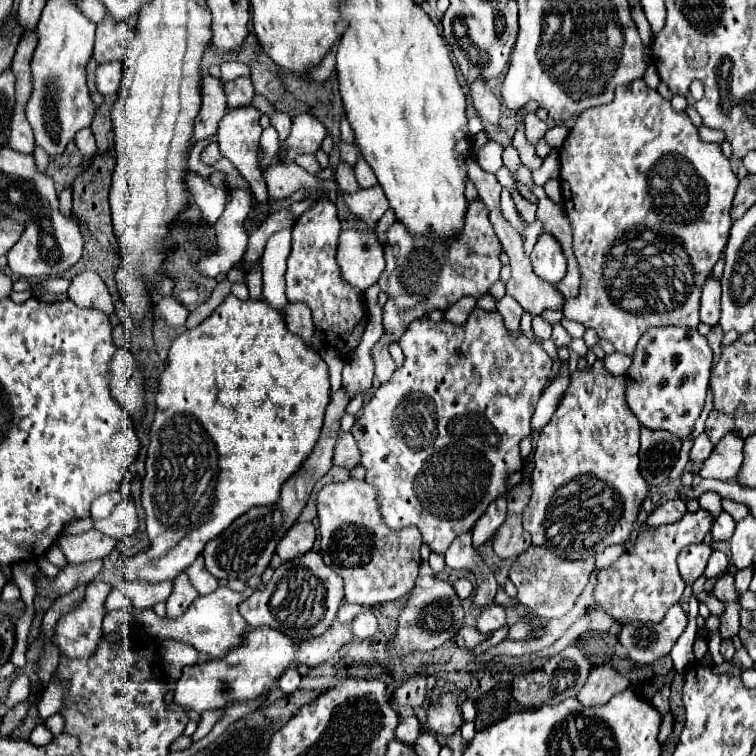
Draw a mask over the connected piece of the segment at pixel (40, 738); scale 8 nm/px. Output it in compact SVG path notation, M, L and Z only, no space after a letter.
M40 723L32 733L30 733L30 743L32 745L48 745L52 741L52 733L44 723Z

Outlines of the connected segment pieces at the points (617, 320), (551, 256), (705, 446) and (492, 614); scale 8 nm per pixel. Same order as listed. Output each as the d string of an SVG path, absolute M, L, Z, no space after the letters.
M642 79L634 81L634 85L620 85L616 89L616 95L610 103L586 109L582 117L578 117L574 129L570 131L566 143L560 149L560 183L562 183L562 197L566 215L570 217L572 229L574 229L574 255L580 263L582 281L580 281L580 293L576 299L568 299L564 305L564 317L582 323L584 327L590 327L598 333L600 339L608 339L614 343L616 351L632 355L634 345L638 337L646 329L658 327L658 325L684 325L684 327L698 327L698 311L700 311L700 295L702 295L702 281L708 273L712 273L714 263L722 257L728 235L730 235L730 207L732 199L738 187L738 177L734 175L728 157L722 155L720 145L716 143L704 143L700 139L698 127L692 125L690 117L686 113L678 113L672 109L670 101L658 95L658 91L650 89Z
M546 231L540 235L534 251L530 253L530 259L536 275L552 285L556 285L566 275L566 257L562 247L556 237Z
M706 435L696 437L696 439L694 439L694 445L692 445L692 451L690 451L690 461L694 461L694 463L706 461L706 455L708 455L710 447L712 447L712 445L710 445L710 441L708 441Z
M490 605L482 609L482 613L476 617L476 627L482 635L494 633L496 629L506 625L506 611L500 605Z

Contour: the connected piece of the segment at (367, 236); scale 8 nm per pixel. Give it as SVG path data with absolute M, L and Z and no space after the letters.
M348 229L340 235L338 265L342 277L360 291L374 285L384 271L384 249L374 233Z

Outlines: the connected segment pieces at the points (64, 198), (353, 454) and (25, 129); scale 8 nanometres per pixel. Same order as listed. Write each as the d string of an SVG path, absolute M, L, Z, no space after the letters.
M72 187L65 188L59 195L61 212L67 217L73 217L72 211Z
M340 431L338 441L334 445L334 459L332 459L332 463L340 465L340 467L346 467L346 469L354 469L360 463L358 445L356 445L352 433Z
M14 113L10 129L12 129L10 147L14 151L32 155L32 151L34 151L34 137L32 137L32 129L30 129L30 123L28 123L26 115L24 113Z

